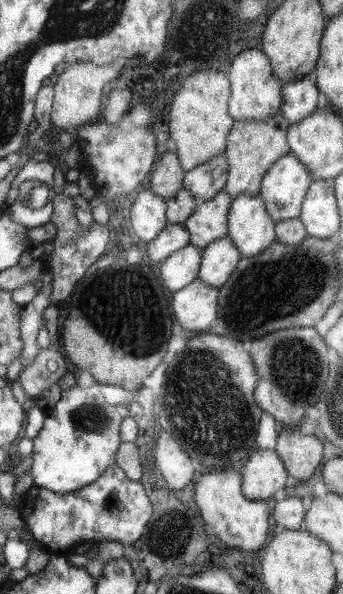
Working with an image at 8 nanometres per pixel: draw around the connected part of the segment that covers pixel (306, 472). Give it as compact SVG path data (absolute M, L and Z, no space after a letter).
M294 426L283 428L276 440L275 452L284 462L288 476L306 485L312 478L314 468L320 464L322 442Z

